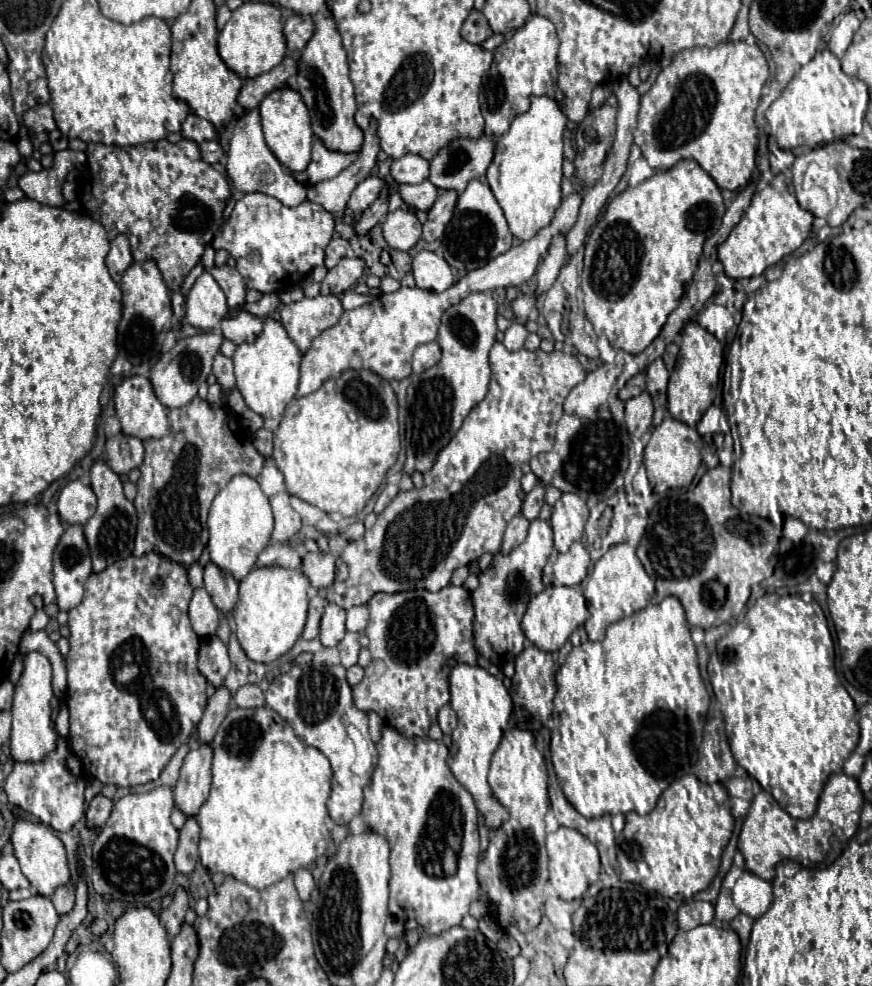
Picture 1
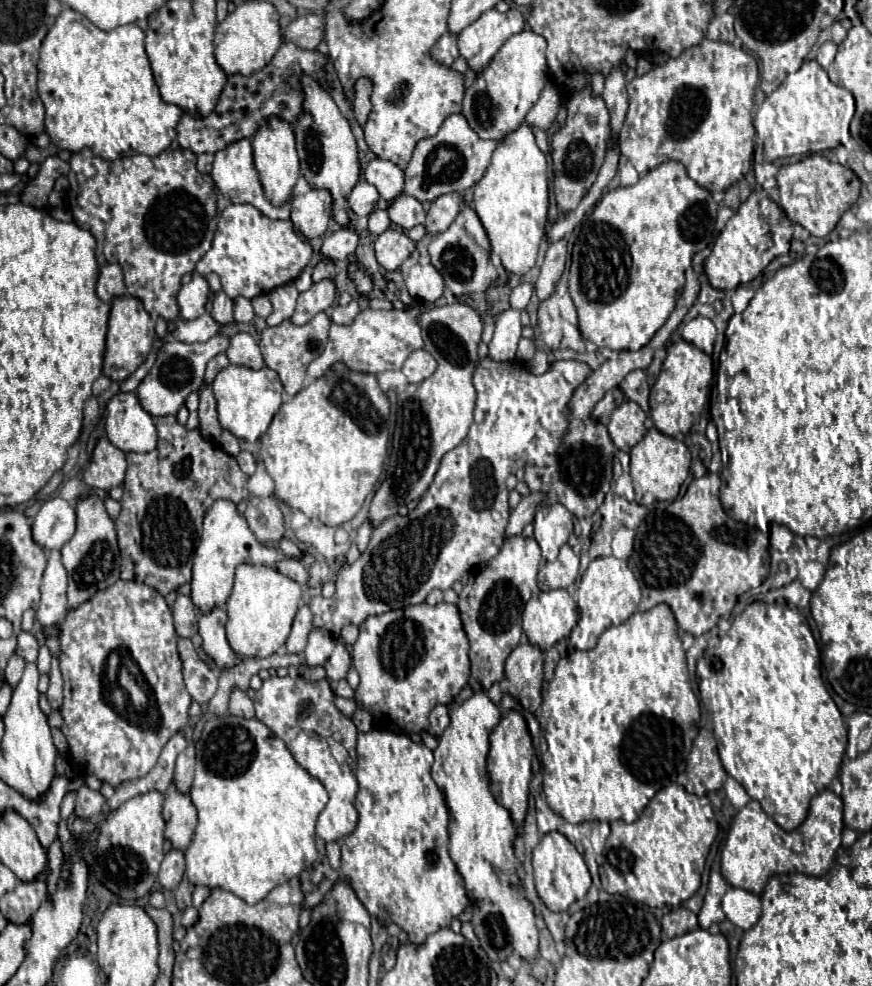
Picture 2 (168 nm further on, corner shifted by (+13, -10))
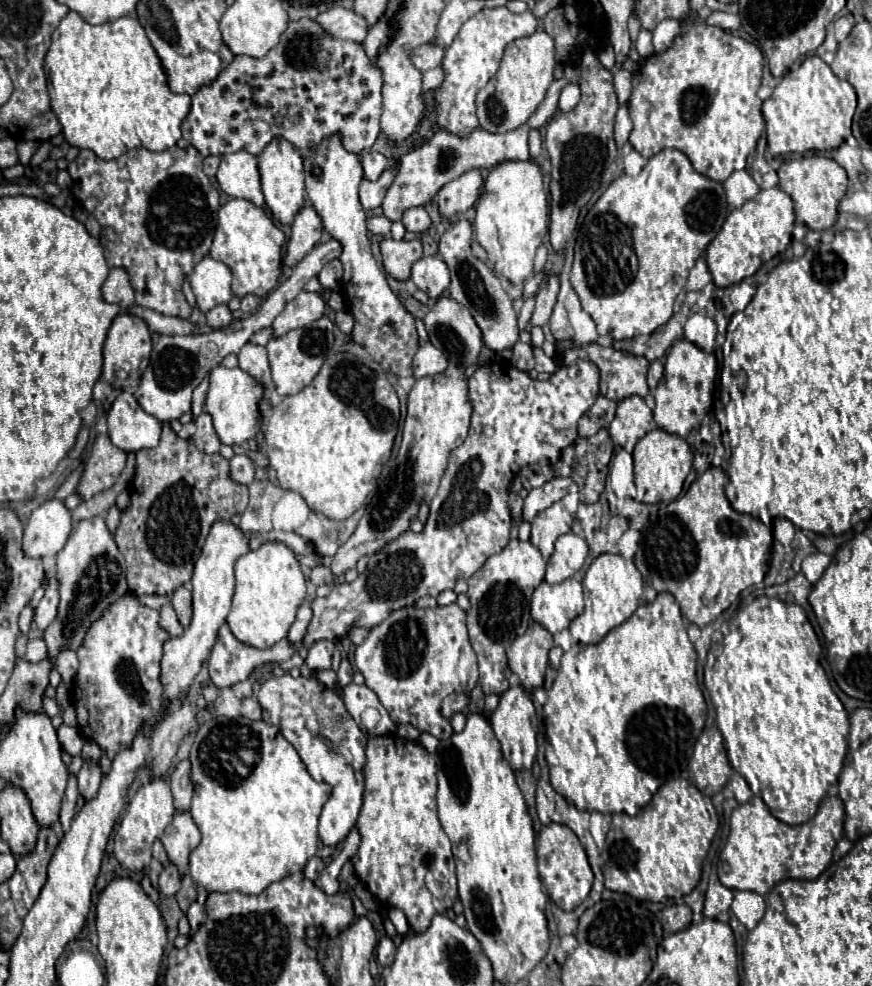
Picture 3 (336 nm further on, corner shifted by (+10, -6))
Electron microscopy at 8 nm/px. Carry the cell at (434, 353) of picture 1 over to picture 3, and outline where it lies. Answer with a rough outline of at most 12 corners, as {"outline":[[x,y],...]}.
{"outline":[[429,341],[413,357],[413,377],[437,375],[447,357]]}

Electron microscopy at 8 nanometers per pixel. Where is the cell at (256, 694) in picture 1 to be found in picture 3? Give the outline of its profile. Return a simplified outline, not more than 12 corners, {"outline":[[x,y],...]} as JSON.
{"outline":[[253,697],[241,701],[241,715],[261,719],[261,705]]}

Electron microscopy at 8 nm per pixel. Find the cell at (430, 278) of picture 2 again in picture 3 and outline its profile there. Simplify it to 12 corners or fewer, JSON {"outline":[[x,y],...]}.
{"outline":[[421,257],[411,279],[431,299],[449,287],[439,257]]}

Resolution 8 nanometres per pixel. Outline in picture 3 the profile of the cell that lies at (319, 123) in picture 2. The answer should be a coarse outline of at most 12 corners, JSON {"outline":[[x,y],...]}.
{"outline":[[305,151],[305,187],[343,243],[351,339],[401,377],[419,337],[367,239],[359,155]]}

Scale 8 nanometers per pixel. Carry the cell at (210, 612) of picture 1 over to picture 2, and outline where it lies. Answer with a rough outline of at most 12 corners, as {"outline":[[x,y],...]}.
{"outline":[[178,595],[172,607],[180,637],[198,633],[198,611],[190,595]]}

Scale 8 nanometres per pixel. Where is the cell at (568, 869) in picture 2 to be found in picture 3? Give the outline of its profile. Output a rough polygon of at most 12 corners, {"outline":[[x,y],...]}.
{"outline":[[559,823],[537,837],[539,877],[573,911],[593,871],[577,835]]}

